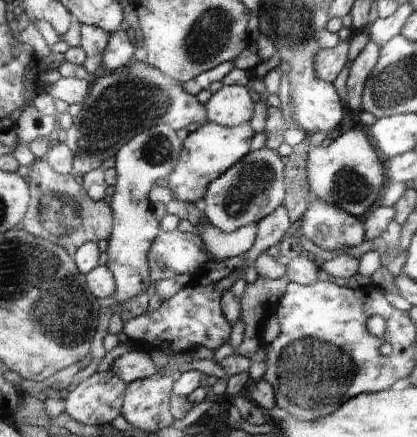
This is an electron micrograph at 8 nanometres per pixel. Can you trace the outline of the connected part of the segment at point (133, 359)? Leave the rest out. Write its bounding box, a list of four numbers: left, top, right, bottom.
[111,348,163,384]

